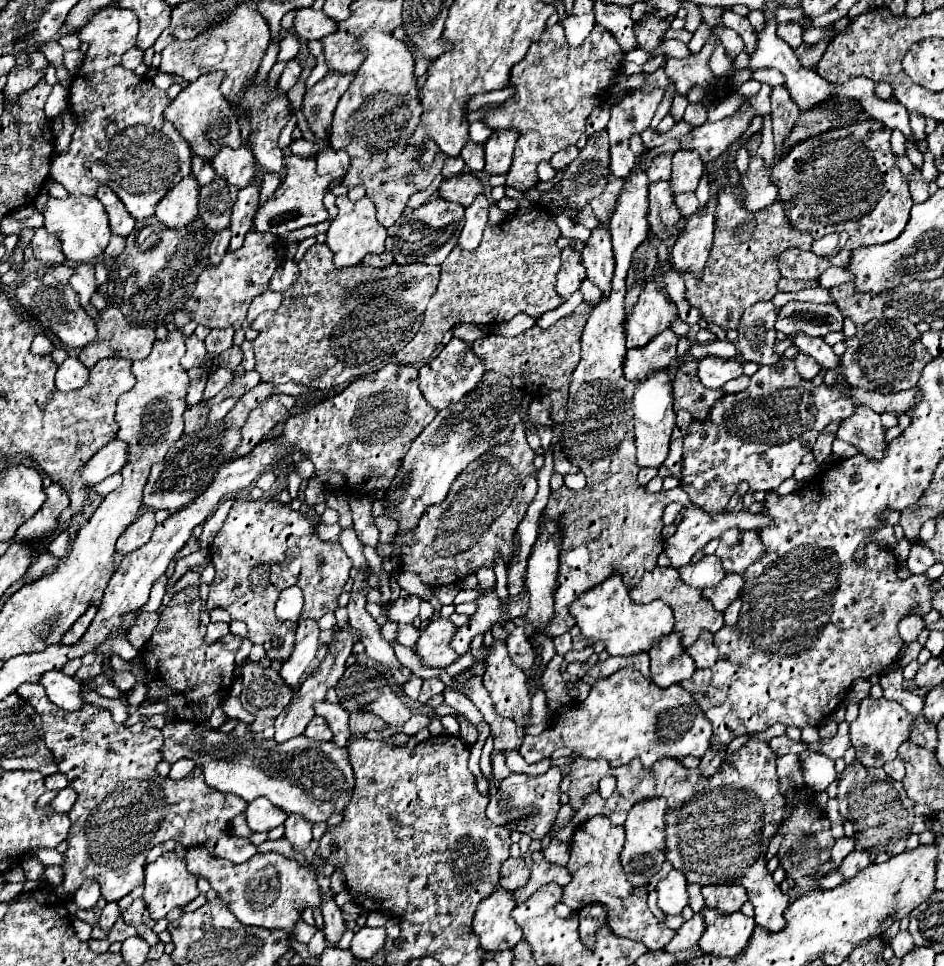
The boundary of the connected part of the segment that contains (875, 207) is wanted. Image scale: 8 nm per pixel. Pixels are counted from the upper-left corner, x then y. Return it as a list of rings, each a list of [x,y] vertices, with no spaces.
[[[872,119],[858,121],[848,127],[832,129],[820,137],[816,135],[812,139],[794,145],[792,151],[772,167],[772,181],[780,187],[780,199],[786,203],[786,215],[796,229],[808,231],[812,235],[826,235],[840,231],[846,231],[849,235],[844,247],[831,259],[819,257],[811,250],[794,247],[786,249],[778,255],[778,269],[782,277],[802,279],[802,281],[818,279],[829,267],[846,267],[850,263],[850,255],[854,249],[862,245],[892,241],[904,231],[914,201],[910,197],[906,177],[896,167],[896,155],[890,149],[890,133],[892,129],[888,129],[880,121]]]

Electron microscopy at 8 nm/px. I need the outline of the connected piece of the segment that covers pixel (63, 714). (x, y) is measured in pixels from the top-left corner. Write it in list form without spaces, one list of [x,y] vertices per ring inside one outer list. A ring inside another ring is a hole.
[[[22,683],[16,691],[24,701],[28,701],[34,711],[42,719],[44,739],[48,749],[52,751],[58,771],[72,781],[72,789],[78,793],[78,801],[74,803],[70,815],[72,827],[68,833],[68,851],[64,853],[64,891],[72,895],[80,883],[88,877],[94,877],[100,887],[106,901],[118,901],[124,895],[128,895],[132,889],[144,883],[144,865],[146,865],[146,853],[164,841],[180,841],[186,849],[190,847],[206,847],[212,857],[222,857],[232,863],[244,863],[254,853],[256,847],[248,839],[240,839],[230,833],[229,823],[240,813],[246,811],[246,801],[242,801],[236,795],[224,795],[216,793],[212,787],[206,785],[202,769],[196,767],[188,777],[180,781],[172,781],[170,777],[160,777],[156,773],[156,765],[162,761],[160,747],[162,747],[162,731],[160,729],[142,729],[140,733],[132,733],[128,727],[114,723],[112,713],[86,705],[80,711],[62,711],[54,703],[48,701],[44,689],[40,683]]]

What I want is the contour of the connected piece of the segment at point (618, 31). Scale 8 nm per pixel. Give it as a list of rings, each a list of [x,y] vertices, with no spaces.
[[[596,1],[594,3],[594,17],[596,17],[598,25],[606,27],[616,37],[616,41],[622,45],[624,51],[632,51],[636,47],[636,37],[632,31],[634,19],[631,17],[629,7]]]

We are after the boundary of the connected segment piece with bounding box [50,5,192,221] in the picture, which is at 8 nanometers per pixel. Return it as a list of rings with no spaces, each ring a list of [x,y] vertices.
[[[114,5],[102,7],[80,31],[80,41],[86,41],[90,47],[86,51],[86,57],[74,75],[72,87],[70,87],[70,107],[76,115],[78,127],[72,135],[72,143],[66,153],[54,157],[50,175],[54,181],[62,183],[64,189],[70,195],[86,195],[94,197],[96,189],[100,185],[110,187],[126,205],[130,215],[138,221],[152,217],[158,201],[184,177],[188,177],[190,171],[190,145],[186,145],[186,139],[180,137],[180,133],[170,125],[170,121],[164,119],[164,109],[170,105],[170,99],[166,91],[160,91],[154,87],[152,79],[146,75],[136,75],[134,71],[122,69],[122,51],[128,51],[136,45],[136,33],[138,33],[138,17],[130,9],[118,9]]]

